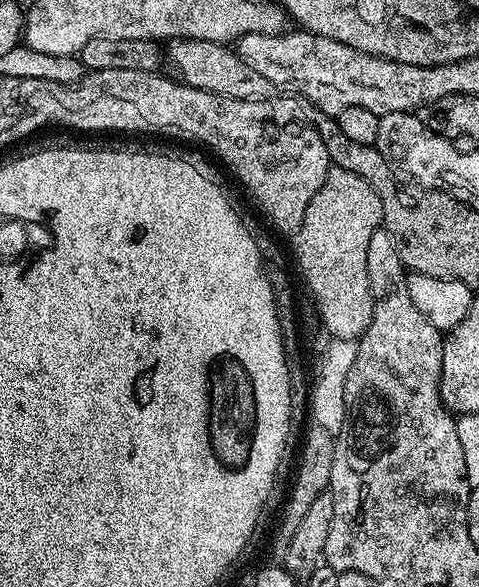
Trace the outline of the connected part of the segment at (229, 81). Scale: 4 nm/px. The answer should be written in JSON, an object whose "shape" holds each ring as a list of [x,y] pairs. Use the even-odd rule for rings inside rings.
{"shape":[[[173,38],[166,43],[165,62],[176,70],[182,81],[193,88],[201,88],[205,92],[213,92],[217,96],[225,96],[233,100],[253,100],[254,102],[271,102],[277,87],[261,72],[253,72],[245,60],[228,45],[192,38]],[[167,46],[167,50],[166,50]],[[179,73],[179,74],[178,74]]]}

